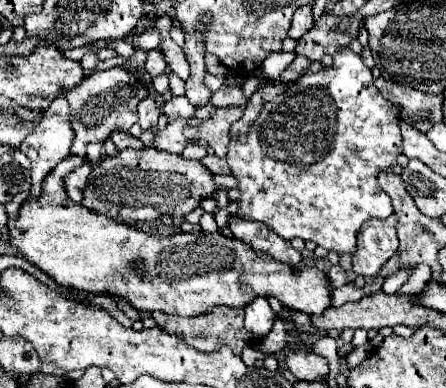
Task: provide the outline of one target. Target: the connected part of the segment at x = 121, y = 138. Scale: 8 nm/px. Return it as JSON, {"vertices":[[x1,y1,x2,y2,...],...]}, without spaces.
{"vertices":[[113,132,111,140,115,142,119,152,127,150,127,148,133,148,133,150,141,150,143,148,143,142,139,138,133,138,129,132]]}

